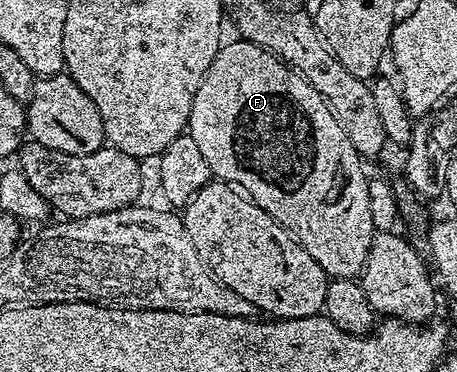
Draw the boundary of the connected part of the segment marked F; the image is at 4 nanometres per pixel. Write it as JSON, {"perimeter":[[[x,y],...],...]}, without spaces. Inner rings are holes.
{"perimeter":[[[235,38],[232,44],[224,43],[213,58],[213,62],[193,98],[193,110],[189,114],[187,127],[193,142],[197,142],[198,148],[201,149],[205,162],[209,162],[212,177],[246,193],[252,202],[261,206],[261,210],[268,212],[275,221],[298,240],[299,245],[319,263],[321,270],[325,270],[328,277],[336,280],[353,280],[362,277],[363,267],[369,258],[369,246],[376,233],[369,210],[369,190],[367,189],[369,176],[363,173],[363,168],[359,165],[361,163],[359,151],[355,149],[353,142],[349,142],[345,130],[339,125],[335,115],[331,113],[331,108],[323,101],[321,94],[317,94],[317,90],[313,90],[313,86],[309,86],[303,73],[295,71],[294,68],[278,60],[272,52],[266,52],[264,48],[251,44],[248,40]]]}

